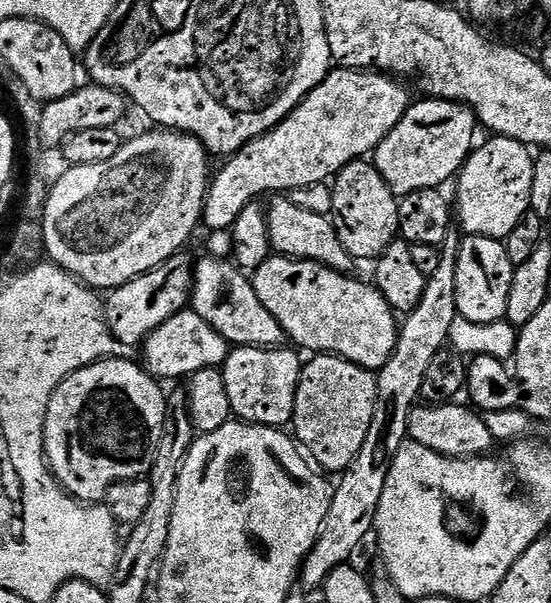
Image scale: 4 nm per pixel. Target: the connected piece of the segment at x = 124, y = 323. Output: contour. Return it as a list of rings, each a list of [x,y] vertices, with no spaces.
[[[185,251],[176,253],[174,257],[167,259],[151,272],[123,283],[118,289],[108,290],[103,301],[105,319],[109,322],[109,329],[119,343],[130,347],[144,346],[151,331],[155,331],[163,323],[167,323],[167,319],[171,319],[171,315],[180,313],[190,304],[195,261],[187,254],[188,252]]]

